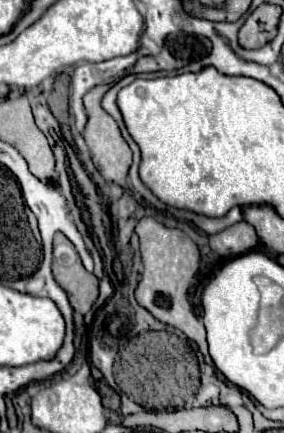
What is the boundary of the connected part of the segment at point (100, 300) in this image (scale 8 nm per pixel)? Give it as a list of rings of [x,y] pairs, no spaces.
[[[108,277],[99,280],[99,296],[95,301],[92,310],[95,312],[105,305],[107,299],[114,293],[114,286]]]

